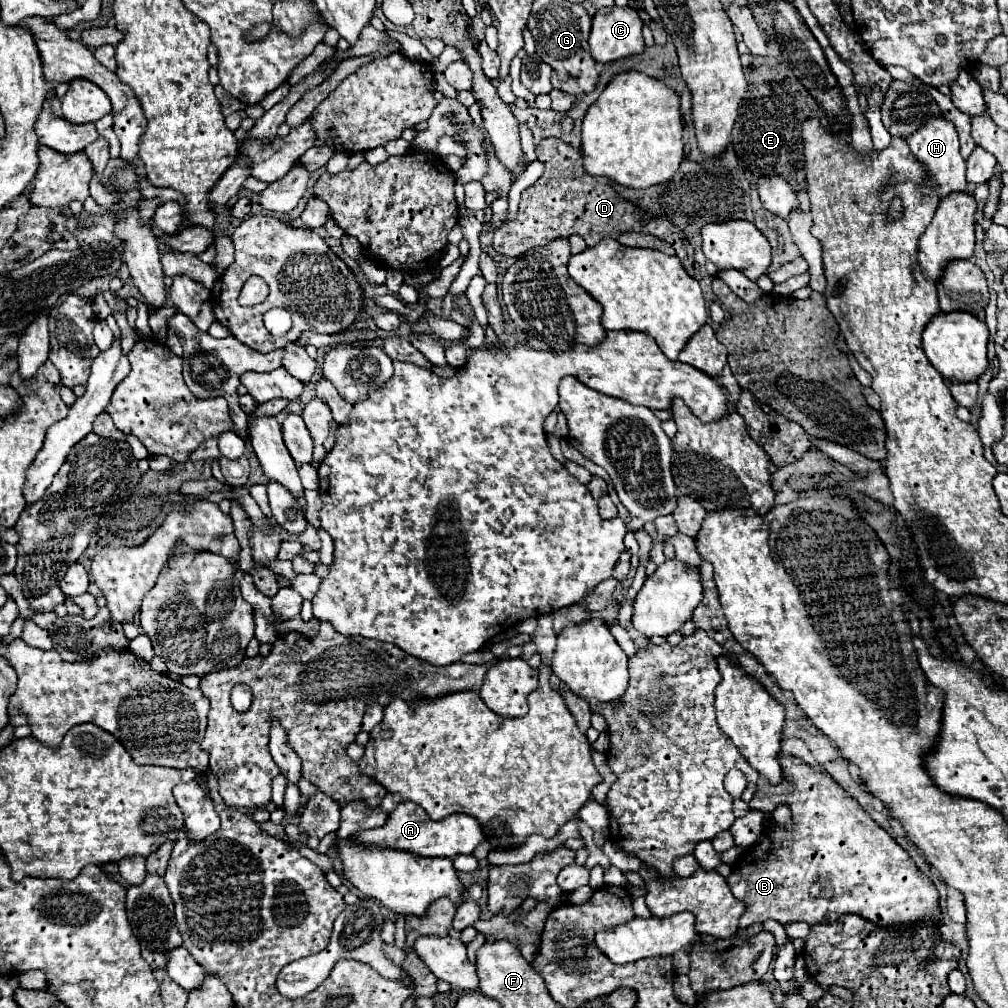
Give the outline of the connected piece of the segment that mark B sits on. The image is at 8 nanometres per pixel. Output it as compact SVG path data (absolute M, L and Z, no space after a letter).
M781 755L779 763L783 767L783 783L775 787L759 777L757 793L749 807L769 815L775 805L787 803L793 813L793 827L777 829L775 825L775 829L771 829L769 821L757 845L753 845L753 849L749 851L743 851L733 863L733 875L727 879L727 883L731 887L731 893L745 903L745 913L739 919L739 931L765 919L775 919L783 925L793 921L819 925L837 921L837 917L843 915L861 915L873 925L881 927L915 921L933 921L933 925L939 927L941 907L937 889L931 879L927 879L917 869L909 853L881 825L877 825L871 815L853 797L849 797L827 773L813 769L797 757Z

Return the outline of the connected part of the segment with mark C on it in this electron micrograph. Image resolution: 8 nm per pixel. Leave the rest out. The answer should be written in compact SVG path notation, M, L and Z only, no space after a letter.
M617 5L601 9L593 17L593 27L591 27L591 37L589 37L589 47L591 47L593 59L599 63L609 63L609 61L617 61L621 57L643 53L645 45L643 45L641 29L643 29L643 21L635 9L617 7Z

